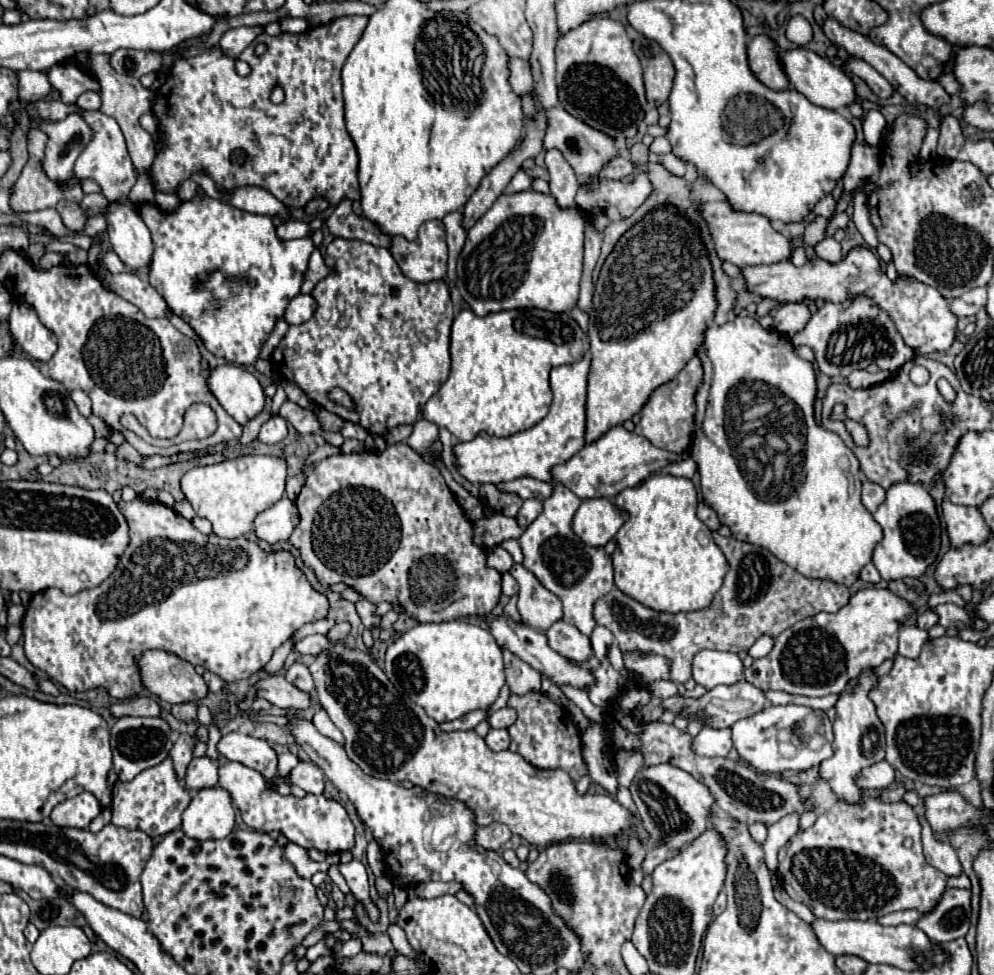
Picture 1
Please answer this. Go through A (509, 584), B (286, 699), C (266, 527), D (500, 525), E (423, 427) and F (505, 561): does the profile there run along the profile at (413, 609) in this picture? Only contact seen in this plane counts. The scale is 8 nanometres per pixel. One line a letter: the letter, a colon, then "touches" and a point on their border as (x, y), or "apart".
A: touches (500, 584)
B: apart
C: touches (298, 520)
D: touches (472, 536)
E: touches (413, 449)
F: touches (490, 566)

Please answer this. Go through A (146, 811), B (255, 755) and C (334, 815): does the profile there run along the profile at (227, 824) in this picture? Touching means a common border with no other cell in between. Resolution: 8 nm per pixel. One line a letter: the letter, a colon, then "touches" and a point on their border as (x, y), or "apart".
A: touches (185, 809)
B: apart
C: touches (231, 799)

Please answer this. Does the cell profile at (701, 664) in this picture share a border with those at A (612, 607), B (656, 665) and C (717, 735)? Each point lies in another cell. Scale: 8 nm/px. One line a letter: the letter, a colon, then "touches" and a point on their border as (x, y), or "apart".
A: touches (711, 649)
B: apart
C: apart

